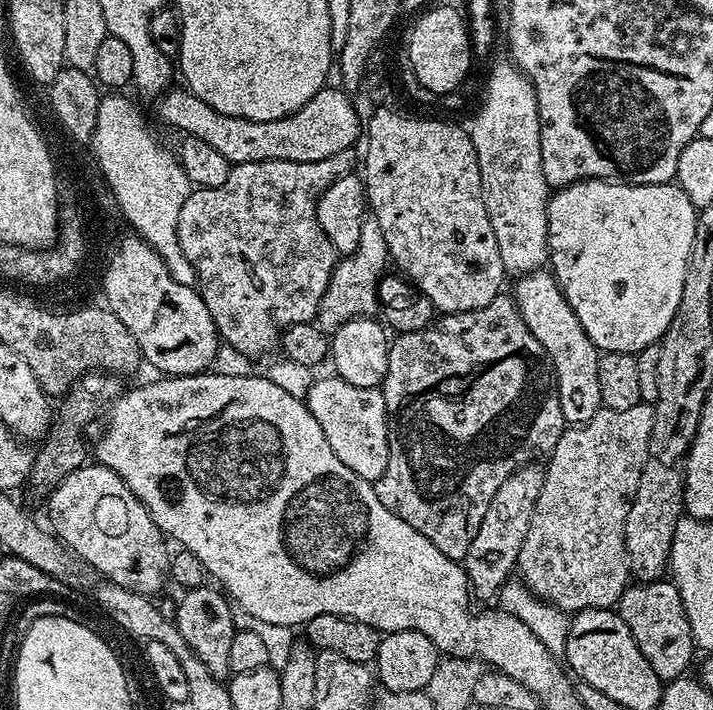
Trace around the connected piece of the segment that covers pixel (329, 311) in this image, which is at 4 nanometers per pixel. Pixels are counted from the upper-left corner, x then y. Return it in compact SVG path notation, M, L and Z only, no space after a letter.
M366 218L362 224L362 238L356 249L336 261L336 269L332 271L332 277L316 311L316 327L331 334L336 331L338 325L345 324L347 320L372 316L378 308L376 291L380 285L380 278L385 275L387 268L384 267L389 267L389 264L386 234L382 234L382 226L378 226L374 218Z

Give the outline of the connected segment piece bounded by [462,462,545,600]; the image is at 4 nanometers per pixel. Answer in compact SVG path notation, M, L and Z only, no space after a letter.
M528 462L510 473L506 482L498 486L498 494L486 506L486 514L482 518L482 526L478 526L478 534L474 542L470 542L468 552L462 561L462 567L468 576L469 589L480 600L488 600L497 595L517 571L520 562L520 551L532 530L532 517L536 515L536 503L542 494L545 469Z

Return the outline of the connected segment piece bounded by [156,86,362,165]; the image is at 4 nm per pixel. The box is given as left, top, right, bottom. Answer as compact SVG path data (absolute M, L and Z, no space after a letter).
M173 87L163 93L159 97L158 103L160 105L157 106L156 112L160 115L162 123L177 128L180 134L193 136L202 142L207 142L209 146L214 146L214 150L218 150L218 154L222 154L222 158L226 158L229 165L258 162L259 160L285 160L299 164L302 162L318 162L322 158L330 158L339 152L349 151L353 147L351 144L359 136L361 139L362 136L362 116L360 120L355 106L352 105L351 98L348 97L351 95L343 87L332 87L320 88L318 94L314 94L314 98L310 98L310 102L306 102L306 106L302 106L286 118L278 118L270 122L258 122L257 120L247 120L230 114L222 114L218 110L214 110L214 106L202 102L202 98L198 98L193 92L187 91L183 87L180 87L181 89Z

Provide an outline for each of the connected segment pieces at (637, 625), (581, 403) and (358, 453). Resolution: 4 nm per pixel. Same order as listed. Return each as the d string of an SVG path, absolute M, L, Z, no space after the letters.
M671 579L629 583L620 599L618 611L626 626L630 626L630 634L634 634L634 642L638 642L642 658L650 662L661 682L676 680L689 671L692 652L697 651L696 639L692 637L690 618L686 618L680 591Z
M539 270L521 275L515 282L514 299L520 316L526 322L530 334L538 338L545 352L552 361L556 376L556 384L560 392L564 423L568 426L588 424L590 418L600 411L600 391L598 390L598 358L600 352L590 342L586 330L582 330L582 322L578 322L578 314L564 297L560 283L551 271Z
M329 374L313 379L306 397L310 414L318 418L330 450L342 458L354 474L375 482L388 465L388 411L380 388L350 386L342 377Z

